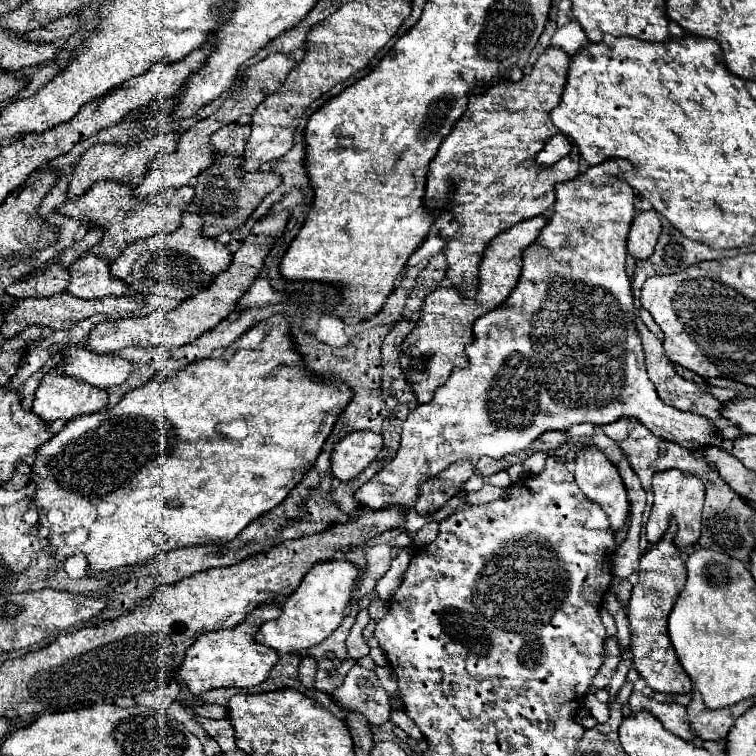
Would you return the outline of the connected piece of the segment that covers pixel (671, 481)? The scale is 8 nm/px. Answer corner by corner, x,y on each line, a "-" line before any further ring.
664,470
658,472
652,480
652,492
654,492
654,506
646,524
646,540
652,546
662,538
662,534
668,530
670,520
678,524
678,532
674,536
674,544
680,550
686,550
688,546
694,546
700,538
700,520
702,520
702,504
704,504
704,484
694,474
682,472
682,470

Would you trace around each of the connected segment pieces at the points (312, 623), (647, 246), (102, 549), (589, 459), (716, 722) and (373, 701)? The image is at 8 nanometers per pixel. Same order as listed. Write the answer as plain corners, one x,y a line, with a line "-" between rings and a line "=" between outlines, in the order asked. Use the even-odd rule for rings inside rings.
348,560
318,562
306,572
298,590
286,598
286,602
280,608
280,616
276,620
264,622
264,626
256,632
254,640
276,652
290,652
290,654
304,652
306,648
320,644
340,626
356,576
358,568
=
656,210
638,212
632,220
628,234
628,252
632,258
648,258
654,252
658,236
662,232
662,216
=
272,316
268,320
258,322
250,330
246,330
236,342
232,342
220,358
208,358
200,362
192,362
186,368
178,370
172,378
150,378
144,386
138,386
112,408
112,410
102,410
96,414
80,416
74,420
68,420
64,428
50,438
44,446
38,448
34,454
34,464
30,466
30,484
36,486
36,492
32,494
32,500
38,504
38,526
48,530
48,544
56,548
54,556
58,560
66,560
74,554
84,554
90,570
92,572
106,572
112,568
120,566
134,566
148,562
150,558
176,550
176,548
186,548
186,546
196,546
196,544
226,544
234,540
254,518
260,514
276,508
288,494
290,490
302,480
302,476
310,470
314,464
314,458
320,454
320,448
330,434
338,414
344,410
348,400
352,398
352,390
344,386
342,382
324,382
314,376
310,376
302,360
298,358
298,352
292,346
290,334
288,334
288,322
284,316
-
186,444
194,444
194,452
182,450
=
594,446
584,448
582,452
578,452
576,456
576,470
574,470
576,482
580,486
580,490
586,494
586,498
590,498
592,502
600,504
600,508
606,512
608,520
610,520
610,530
618,532
628,518
628,496
626,496
626,488
622,484
622,478
618,476
616,466
=
698,692
692,694
690,704
686,706
688,712
688,722
690,722
690,732
698,740
722,740
726,738
730,726
736,722
738,716
742,716
754,700
738,702
738,706
728,706
722,710
708,710
700,698
=
354,664
344,682
330,694
330,698
344,710
366,716
370,724
384,724
390,720
392,706
376,672
358,664

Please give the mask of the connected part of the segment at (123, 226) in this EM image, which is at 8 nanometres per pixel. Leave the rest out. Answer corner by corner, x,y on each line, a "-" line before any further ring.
100,180
80,198
68,200
62,206
58,206
58,214
70,216
70,218
82,218
82,222
90,222
90,226
100,228
102,240
96,246
92,246
90,252
96,254
98,258
112,262
114,258
118,258
118,254
126,246
134,244
136,240
148,238
154,232
176,230
180,226
180,216
190,206
192,198
194,198
194,190
190,186
178,188
178,190
166,190
164,194
158,194
156,198
134,198
132,186

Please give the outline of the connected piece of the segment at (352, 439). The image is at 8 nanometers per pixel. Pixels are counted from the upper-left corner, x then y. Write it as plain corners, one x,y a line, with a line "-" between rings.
370,430
346,434
332,452
332,472
338,480
352,480
358,476
382,450
382,436

